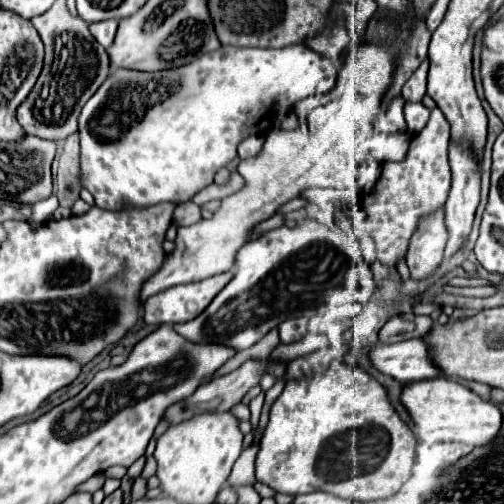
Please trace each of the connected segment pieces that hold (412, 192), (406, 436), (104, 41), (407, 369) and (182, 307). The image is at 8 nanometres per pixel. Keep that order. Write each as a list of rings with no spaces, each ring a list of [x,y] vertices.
[[[434,108],[428,124],[412,138],[406,160],[382,164],[380,178],[364,210],[366,210],[366,220],[372,228],[372,236],[376,240],[378,260],[384,266],[396,268],[396,262],[402,260],[408,252],[410,238],[416,232],[420,218],[434,214],[448,200],[448,192],[452,184],[448,146],[450,146],[450,124],[444,118],[444,114],[438,108]]]
[[[334,360],[320,374],[308,374],[286,382],[284,392],[272,404],[270,420],[260,440],[260,450],[256,454],[256,480],[276,492],[292,496],[326,490],[358,502],[380,500],[394,496],[412,476],[414,456],[416,436],[394,410],[388,390],[358,364],[350,366],[344,360]]]
[[[104,20],[104,22],[90,24],[92,36],[94,36],[104,48],[110,48],[110,46],[112,46],[114,36],[116,36],[116,28],[118,28],[118,22],[116,22],[116,20]]]
[[[410,338],[396,344],[376,344],[370,352],[376,370],[400,382],[418,382],[444,376],[430,358],[430,344],[424,338]]]
[[[232,272],[216,274],[212,278],[172,286],[144,302],[146,324],[178,324],[188,322],[204,312],[212,298],[228,284]]]

